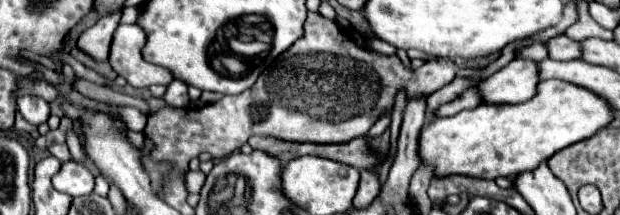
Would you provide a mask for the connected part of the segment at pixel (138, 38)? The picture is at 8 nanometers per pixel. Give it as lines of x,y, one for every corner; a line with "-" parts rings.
119,25
111,43
109,63
115,73
127,79
133,87
149,87
149,85
169,85
173,75
169,69
161,69
153,63
147,63
141,57
141,49
147,41
147,33
137,25

